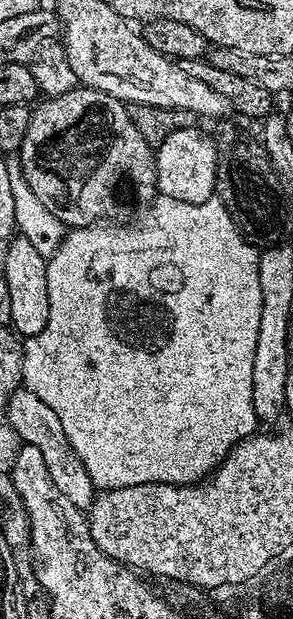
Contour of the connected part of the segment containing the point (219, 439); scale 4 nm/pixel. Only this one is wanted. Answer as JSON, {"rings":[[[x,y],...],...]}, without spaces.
{"rings":[[[160,196],[145,210],[148,211],[140,219],[137,217],[127,224],[77,226],[65,233],[62,244],[58,244],[58,252],[47,259],[50,312],[46,328],[37,335],[25,337],[22,342],[23,389],[34,392],[42,404],[54,408],[58,420],[62,420],[66,440],[70,440],[78,460],[86,464],[93,487],[101,491],[151,482],[193,485],[207,478],[224,461],[224,457],[258,426],[252,399],[254,348],[258,342],[258,324],[262,320],[258,257],[254,254],[224,254],[224,230],[235,235],[237,229],[232,217],[219,204],[185,206],[178,200]]]}

